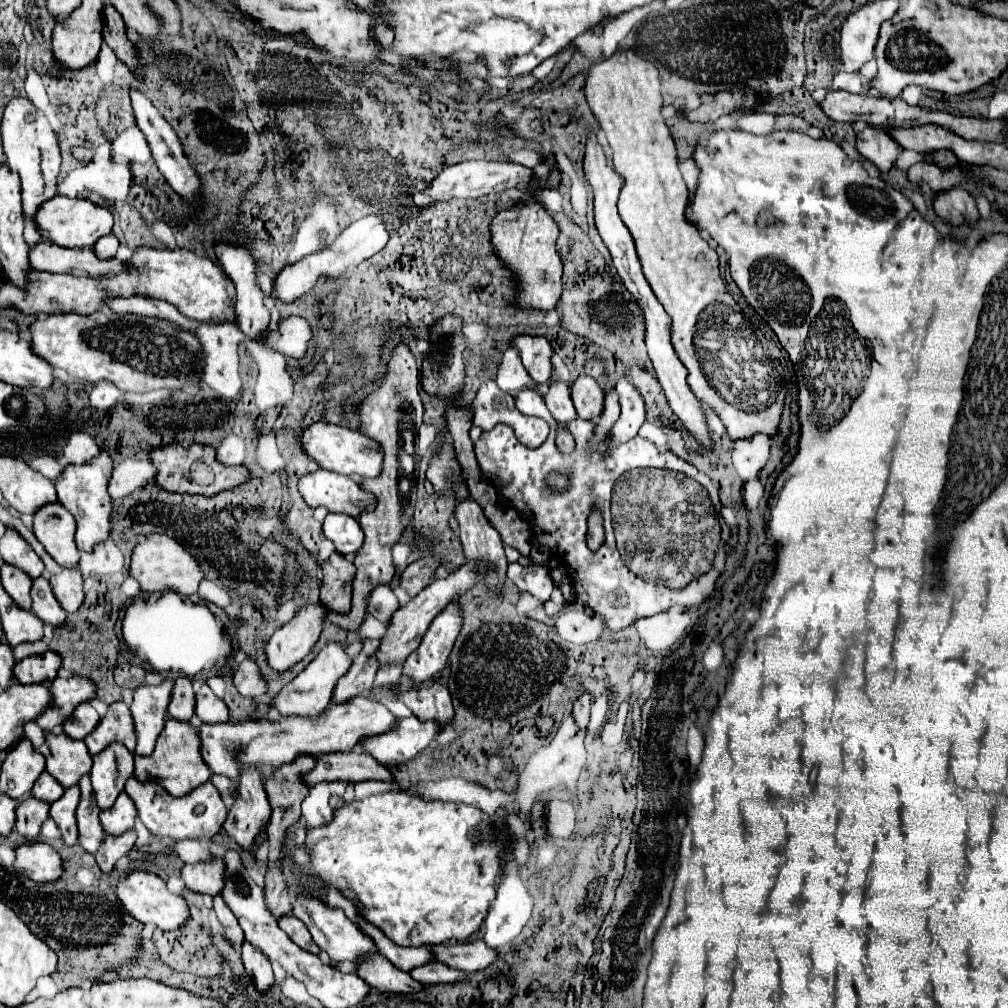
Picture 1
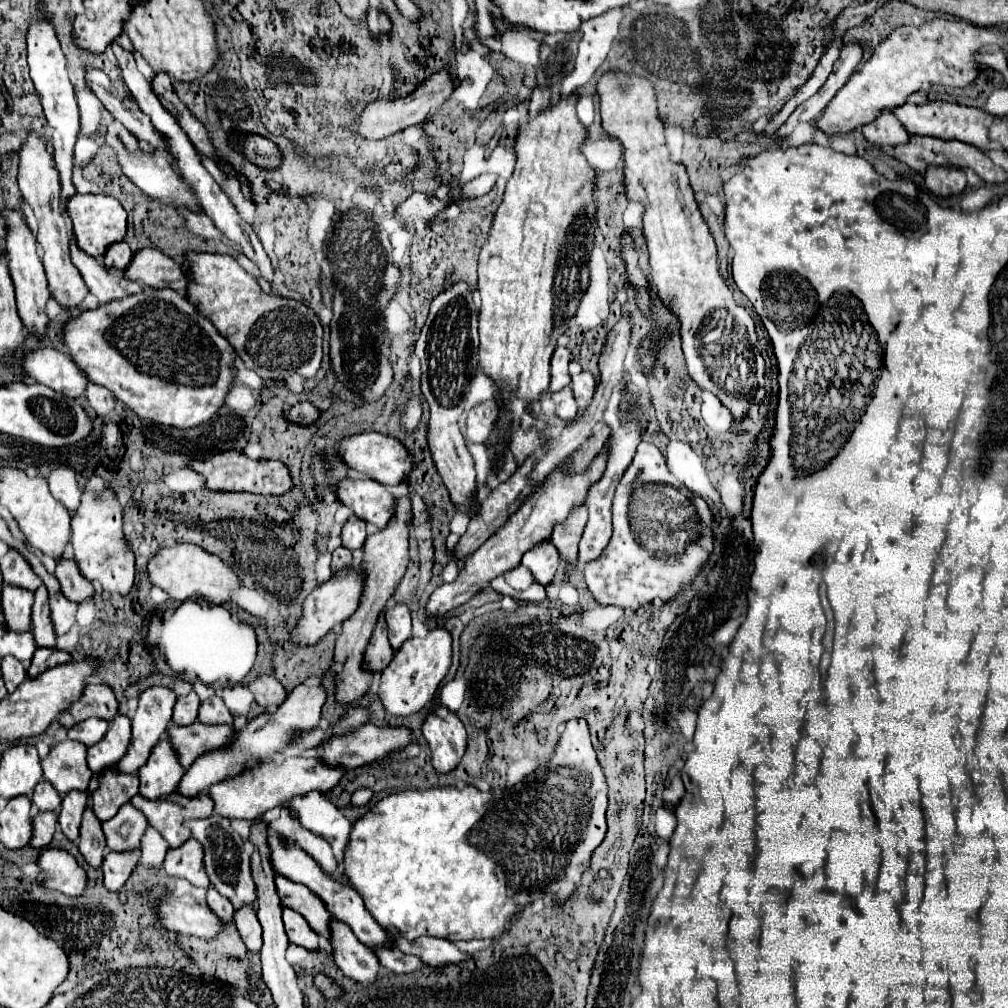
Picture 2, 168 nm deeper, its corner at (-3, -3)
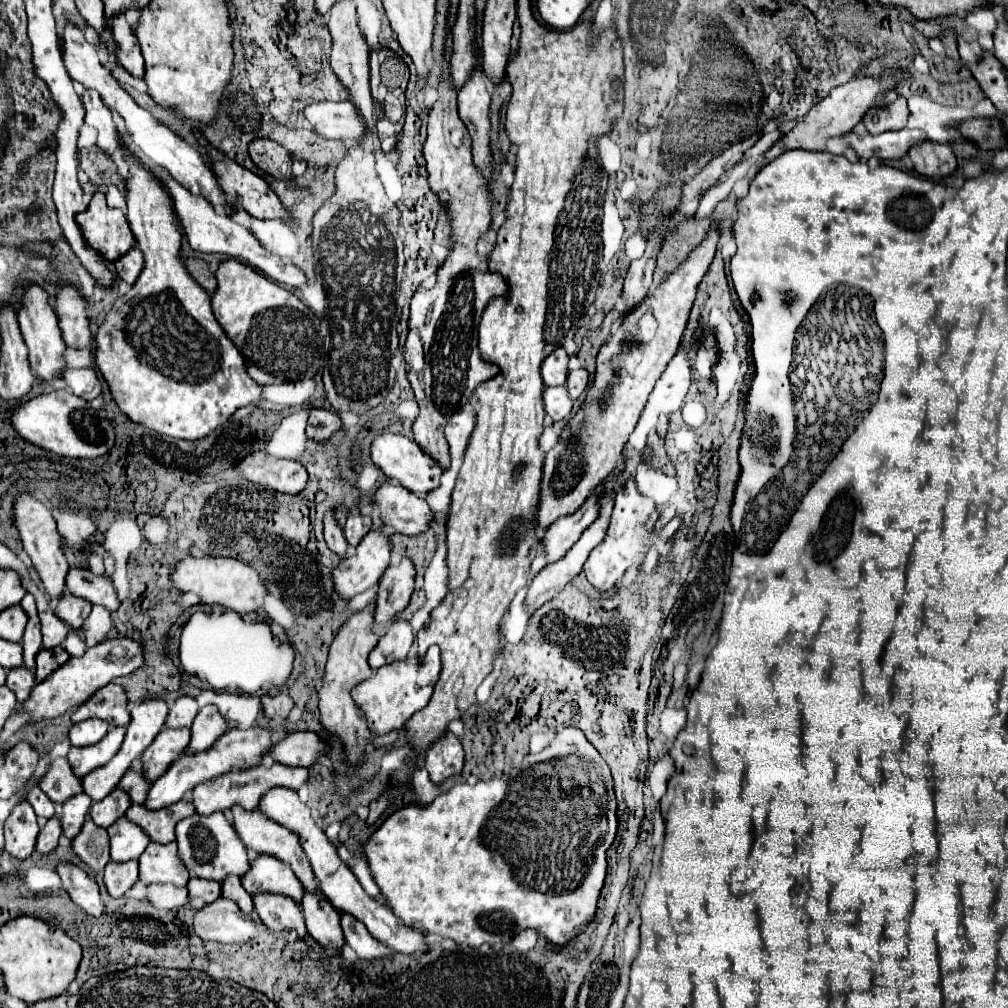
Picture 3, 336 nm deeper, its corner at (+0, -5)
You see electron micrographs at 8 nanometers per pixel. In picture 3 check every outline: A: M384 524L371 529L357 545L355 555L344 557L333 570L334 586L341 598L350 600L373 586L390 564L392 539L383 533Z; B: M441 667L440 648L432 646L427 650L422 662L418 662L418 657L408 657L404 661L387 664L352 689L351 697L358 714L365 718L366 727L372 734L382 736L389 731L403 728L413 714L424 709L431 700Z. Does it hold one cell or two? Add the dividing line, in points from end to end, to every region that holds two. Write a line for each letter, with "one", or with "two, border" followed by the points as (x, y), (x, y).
A: one
B: one

